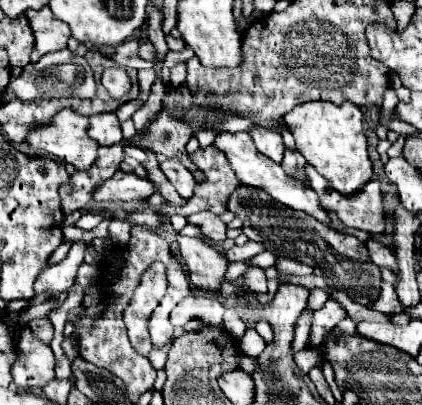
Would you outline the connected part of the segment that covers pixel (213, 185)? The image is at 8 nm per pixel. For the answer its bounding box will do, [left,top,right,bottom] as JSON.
[162,144,238,216]

